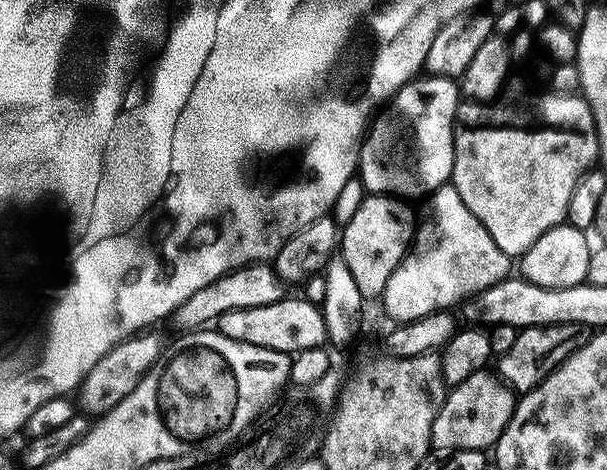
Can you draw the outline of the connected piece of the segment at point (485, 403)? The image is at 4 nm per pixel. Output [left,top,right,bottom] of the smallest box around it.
[432,371,517,451]

